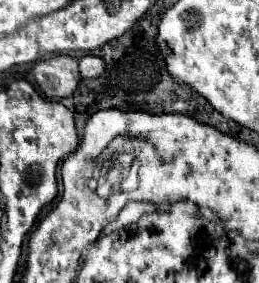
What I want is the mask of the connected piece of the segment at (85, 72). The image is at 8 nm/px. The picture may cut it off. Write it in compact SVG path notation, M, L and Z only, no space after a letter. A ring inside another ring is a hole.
M84 55L78 63L82 77L98 77L104 71L104 61L96 55Z

